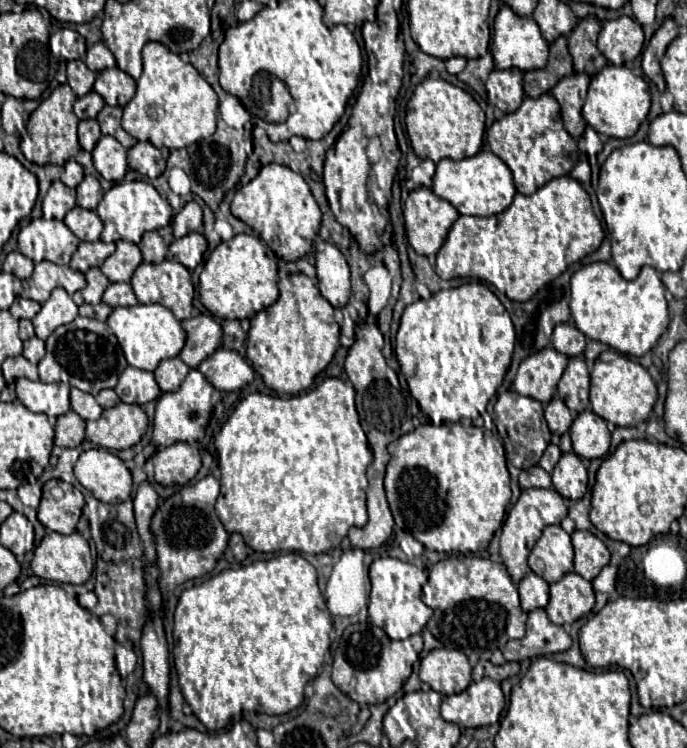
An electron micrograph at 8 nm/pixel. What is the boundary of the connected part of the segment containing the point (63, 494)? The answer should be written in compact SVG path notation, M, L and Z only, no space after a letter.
M49 480L43 486L43 498L37 508L41 524L59 534L75 532L83 510L83 494L63 480Z

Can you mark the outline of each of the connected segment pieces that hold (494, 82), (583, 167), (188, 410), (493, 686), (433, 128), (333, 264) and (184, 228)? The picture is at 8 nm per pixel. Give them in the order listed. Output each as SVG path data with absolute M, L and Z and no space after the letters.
M519 68L493 70L485 82L485 88L489 94L489 102L505 114L515 112L525 98L523 72Z
M585 160L578 161L570 175L582 184L588 184L591 180L589 163Z
M189 370L187 378L183 380L181 388L177 392L165 392L157 400L155 408L155 420L153 420L153 444L157 448L171 446L173 442L197 442L205 434L205 426L211 418L211 412L215 404L221 400L221 394L213 388L213 384L199 372L199 370Z
M483 678L481 682L471 682L463 692L459 694L451 694L443 698L441 704L441 716L447 722L453 722L461 728L479 728L479 726L489 726L499 722L499 716L505 708L505 696L501 692L499 682L491 680L491 678Z
M425 78L417 84L407 104L405 128L419 158L431 158L433 162L439 162L443 158L461 160L479 152L485 134L485 112L463 88L453 86L445 80Z
M317 238L313 242L315 248L315 268L319 278L319 290L321 294L331 302L331 306L341 308L347 304L351 294L351 282L349 282L349 264L341 250Z
M191 200L183 206L183 210L173 218L173 234L175 238L181 238L189 232L197 232L203 226L203 214L201 214L201 206Z

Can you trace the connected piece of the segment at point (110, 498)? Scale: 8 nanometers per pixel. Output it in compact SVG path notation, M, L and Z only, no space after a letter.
M109 450L83 452L75 464L75 476L101 502L115 504L115 500L125 502L131 496L131 472Z

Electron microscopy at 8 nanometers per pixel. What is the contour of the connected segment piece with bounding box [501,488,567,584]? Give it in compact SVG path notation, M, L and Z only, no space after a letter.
M527 488L521 492L519 500L511 508L511 512L505 518L503 534L501 534L501 558L507 566L513 582L517 584L529 570L527 556L531 548L535 546L537 538L541 536L541 530L547 524L559 524L567 516L567 504L565 498L555 488Z

